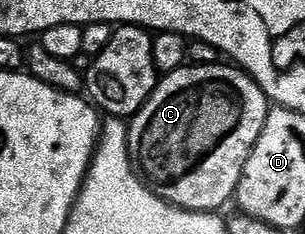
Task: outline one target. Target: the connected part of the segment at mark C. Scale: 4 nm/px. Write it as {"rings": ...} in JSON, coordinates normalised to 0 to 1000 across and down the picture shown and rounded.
{"rings":[[[607,278],[515,350],[472,462],[420,526],[420,667],[462,765],[525,850],[603,902],[718,906],[764,863],[793,722],[872,534],[885,427],[823,321],[774,278]]]}

